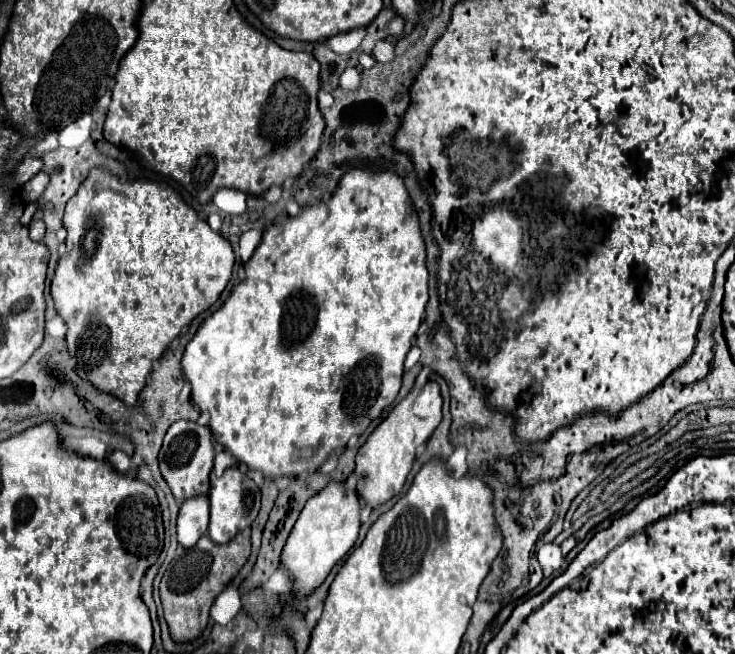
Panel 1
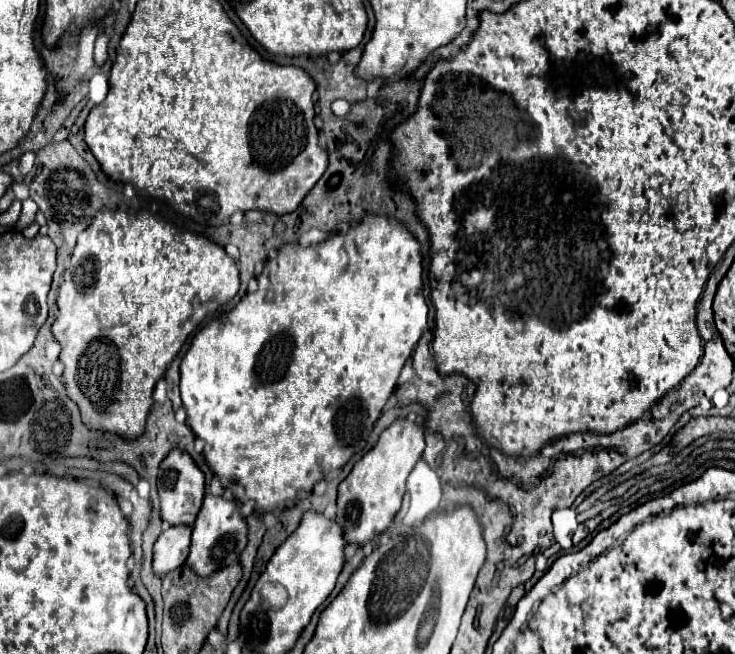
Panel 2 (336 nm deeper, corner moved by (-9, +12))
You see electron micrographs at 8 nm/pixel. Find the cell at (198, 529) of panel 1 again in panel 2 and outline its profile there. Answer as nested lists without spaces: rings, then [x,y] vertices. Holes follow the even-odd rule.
[[[172,525],[162,531],[154,545],[154,571],[158,575],[174,571],[178,565],[184,565],[190,549],[192,527],[188,525]]]

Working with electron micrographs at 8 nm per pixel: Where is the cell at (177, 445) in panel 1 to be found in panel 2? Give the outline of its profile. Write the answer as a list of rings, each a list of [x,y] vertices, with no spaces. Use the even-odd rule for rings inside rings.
[[[172,449],[166,455],[166,459],[160,463],[160,473],[158,473],[158,493],[160,493],[162,519],[168,521],[170,525],[180,525],[180,523],[192,525],[200,507],[202,507],[204,485],[206,485],[206,477],[198,469],[196,461],[184,449]]]

